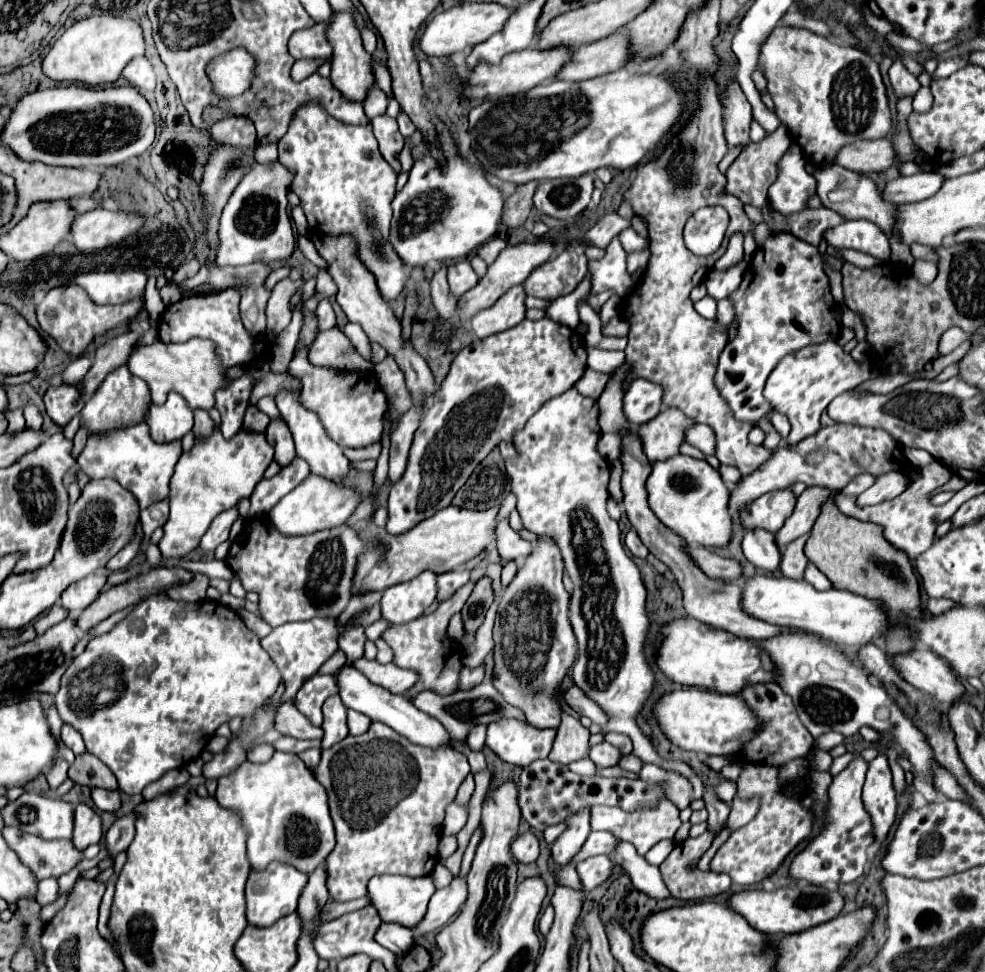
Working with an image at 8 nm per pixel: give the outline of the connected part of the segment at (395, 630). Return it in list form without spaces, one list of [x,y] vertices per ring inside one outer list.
[[[470,580],[468,584],[458,588],[448,600],[440,602],[440,606],[434,612],[430,612],[426,616],[420,616],[420,618],[408,622],[408,624],[402,624],[402,626],[392,624],[382,632],[382,640],[394,650],[394,660],[392,662],[400,668],[410,668],[410,670],[416,670],[420,674],[418,684],[410,692],[406,692],[406,698],[418,694],[420,690],[434,690],[442,696],[456,692],[458,672],[462,668],[462,646],[448,638],[446,626],[448,626],[448,620],[456,612],[462,610],[462,606],[466,604],[474,586],[476,586],[476,582]]]

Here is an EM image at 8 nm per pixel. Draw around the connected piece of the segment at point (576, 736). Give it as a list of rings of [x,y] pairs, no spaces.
[[[564,712],[548,758],[554,762],[560,762],[560,764],[570,764],[570,762],[582,760],[590,750],[588,738],[590,738],[588,728],[584,728],[578,718],[572,718]]]

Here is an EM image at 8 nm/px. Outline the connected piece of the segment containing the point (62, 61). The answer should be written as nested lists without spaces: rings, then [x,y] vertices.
[[[104,12],[70,26],[46,54],[42,70],[56,82],[78,80],[90,86],[110,86],[120,78],[120,72],[132,58],[144,56],[144,50],[144,32],[136,20],[115,12]]]

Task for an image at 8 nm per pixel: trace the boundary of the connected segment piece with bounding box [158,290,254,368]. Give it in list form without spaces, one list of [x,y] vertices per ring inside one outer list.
[[[224,290],[214,296],[192,296],[176,304],[170,304],[160,318],[160,328],[158,328],[160,340],[180,344],[190,338],[208,338],[216,342],[224,368],[235,365],[251,367],[252,365],[249,364],[252,362],[254,342],[242,326],[238,302],[240,302],[240,294],[236,294],[236,290]]]

